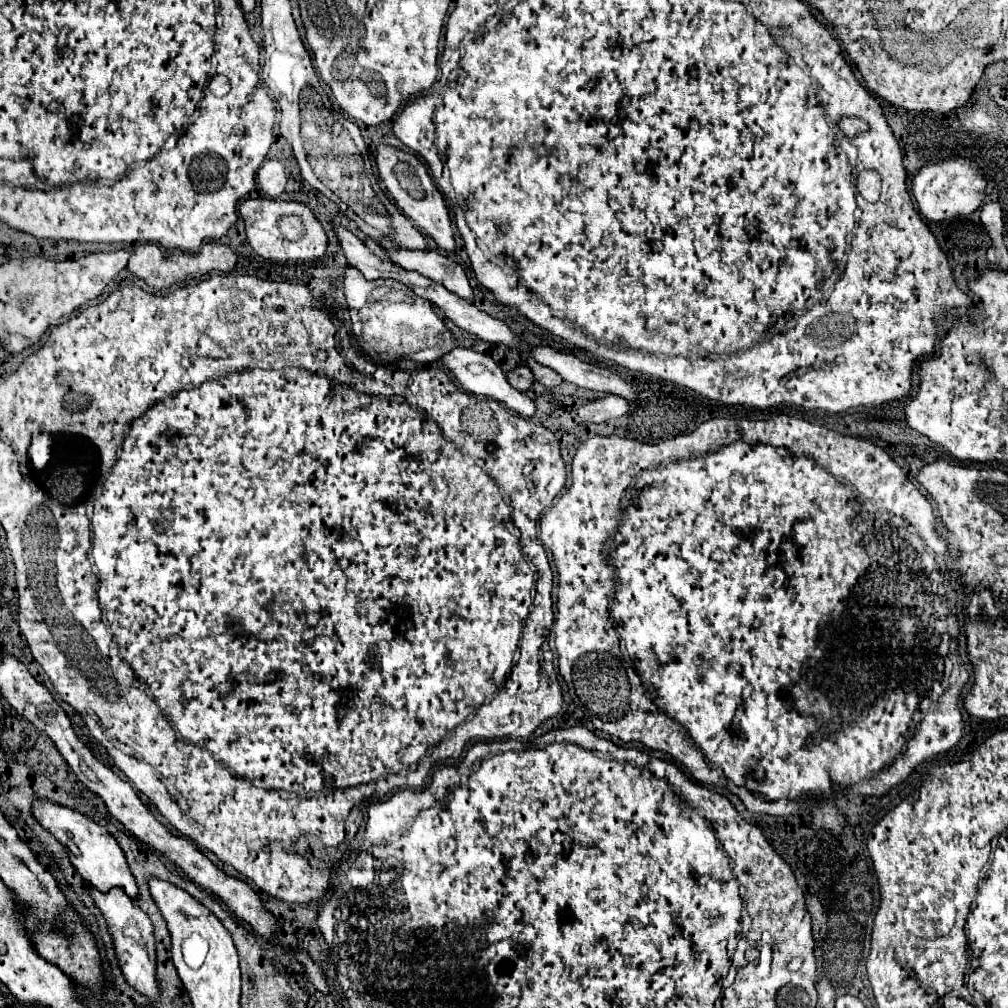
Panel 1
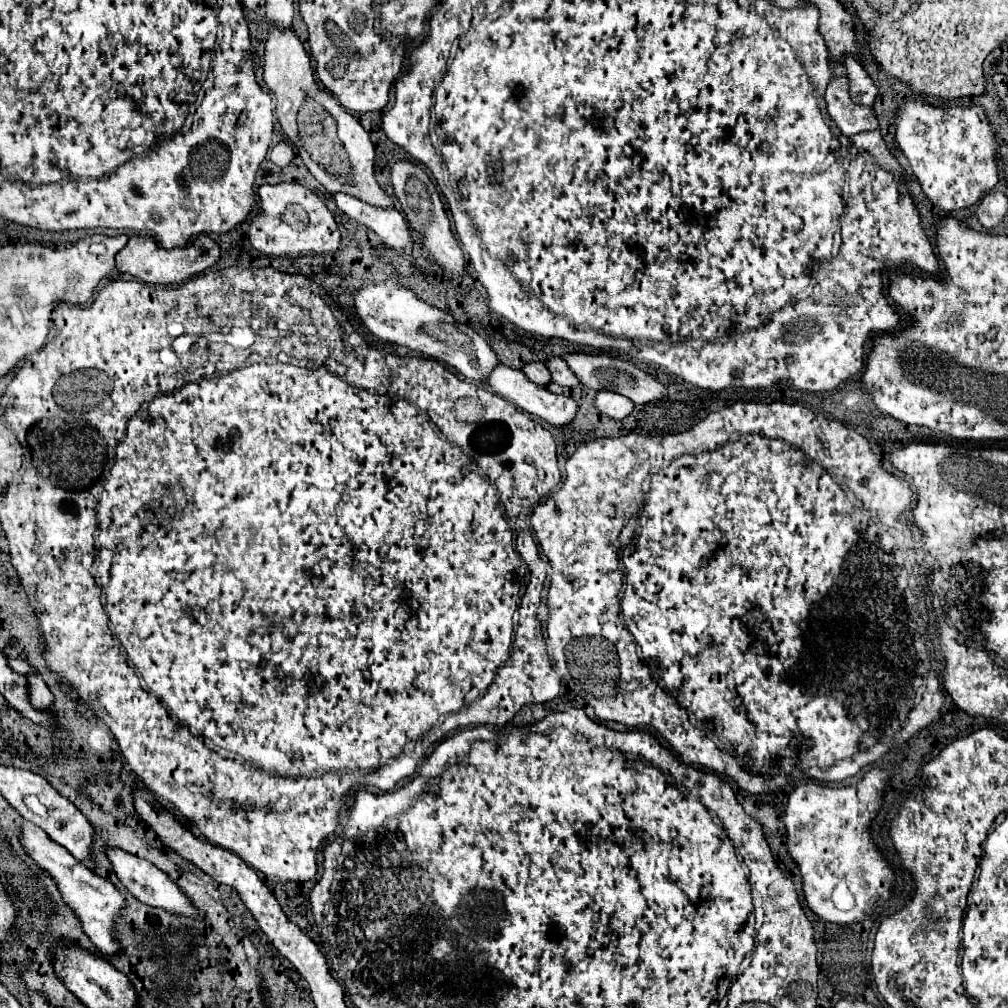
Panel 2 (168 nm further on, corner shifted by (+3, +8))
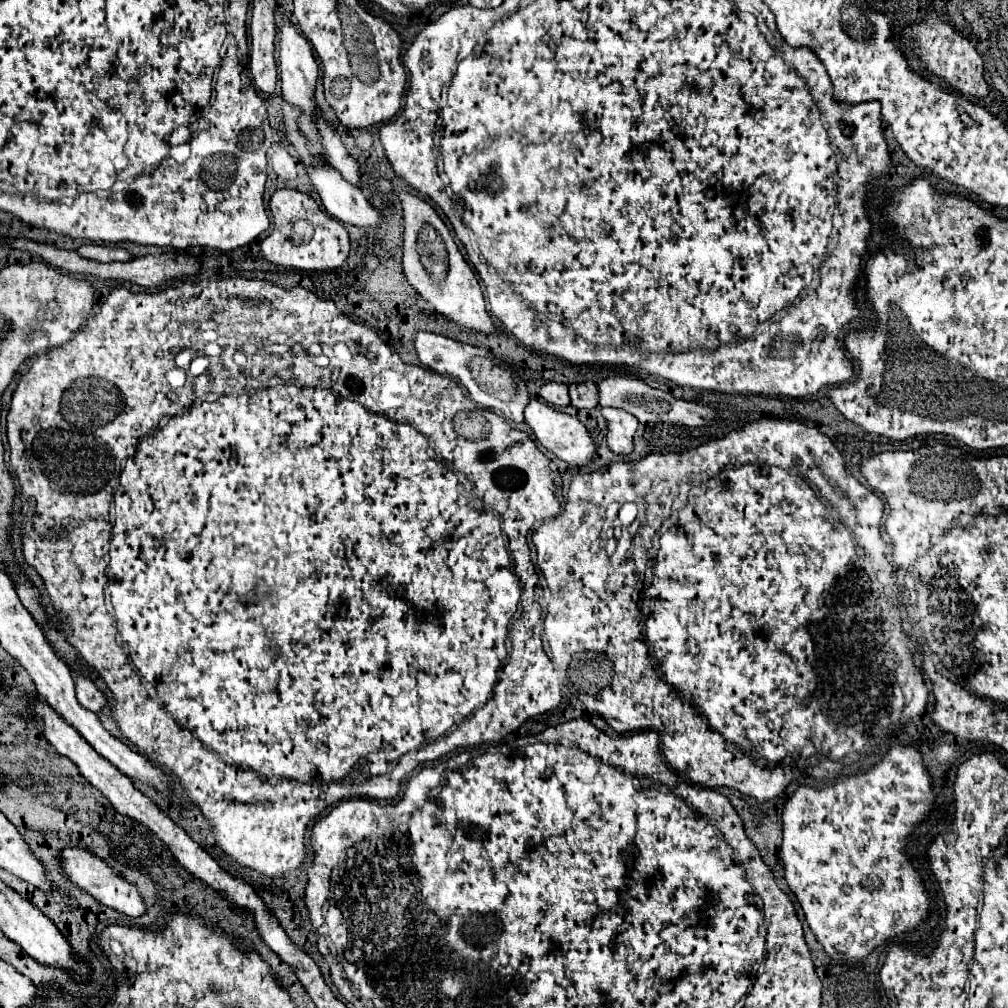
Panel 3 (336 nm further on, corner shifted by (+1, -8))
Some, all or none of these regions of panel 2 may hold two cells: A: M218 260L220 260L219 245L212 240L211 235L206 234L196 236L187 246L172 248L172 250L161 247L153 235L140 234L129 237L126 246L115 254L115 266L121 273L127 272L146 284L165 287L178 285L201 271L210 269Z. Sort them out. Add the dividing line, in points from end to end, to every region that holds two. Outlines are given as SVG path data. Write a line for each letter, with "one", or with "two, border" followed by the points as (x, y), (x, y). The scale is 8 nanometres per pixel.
A: one

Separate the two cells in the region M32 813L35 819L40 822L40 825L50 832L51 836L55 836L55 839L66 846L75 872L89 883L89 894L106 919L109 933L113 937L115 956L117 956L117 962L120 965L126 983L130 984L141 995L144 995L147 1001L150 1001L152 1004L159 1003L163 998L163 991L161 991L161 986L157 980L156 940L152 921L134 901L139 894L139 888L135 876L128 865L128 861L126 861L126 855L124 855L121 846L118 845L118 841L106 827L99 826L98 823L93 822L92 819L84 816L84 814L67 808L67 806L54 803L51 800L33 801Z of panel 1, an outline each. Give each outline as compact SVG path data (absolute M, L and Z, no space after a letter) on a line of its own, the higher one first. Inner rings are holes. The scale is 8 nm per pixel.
M51 800L33 801L32 813L51 836L55 836L55 839L66 846L75 872L86 879L90 888L106 893L113 887L122 887L130 899L136 899L139 888L135 876L121 846L106 827L99 826L84 814Z
M113 887L106 893L90 888L89 894L106 919L109 933L113 937L115 956L126 983L144 995L147 1001L152 1004L159 1003L163 998L163 991L157 980L156 940L150 917L126 895L122 887Z

